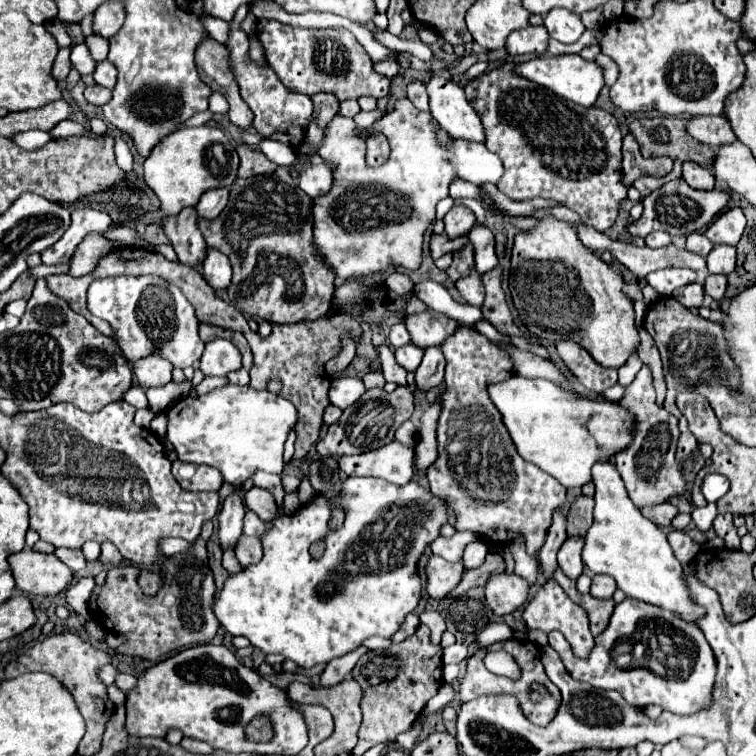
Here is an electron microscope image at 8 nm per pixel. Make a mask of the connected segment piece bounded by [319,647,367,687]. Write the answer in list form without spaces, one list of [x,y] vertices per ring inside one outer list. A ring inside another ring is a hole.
[[[357,647],[353,649],[351,653],[339,657],[339,659],[333,659],[327,663],[325,671],[321,673],[321,679],[319,679],[319,687],[333,687],[337,683],[341,683],[345,677],[351,675],[351,669],[355,667],[355,663],[359,661],[359,657],[365,653],[367,649],[365,647]]]

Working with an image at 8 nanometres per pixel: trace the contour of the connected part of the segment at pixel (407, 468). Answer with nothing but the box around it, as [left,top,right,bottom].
[339,441,413,485]

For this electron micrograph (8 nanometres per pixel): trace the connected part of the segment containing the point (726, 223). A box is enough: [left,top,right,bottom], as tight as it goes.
[705,207,745,245]

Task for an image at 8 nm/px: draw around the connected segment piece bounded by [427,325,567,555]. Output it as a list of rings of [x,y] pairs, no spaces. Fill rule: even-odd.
[[[459,325],[457,331],[441,343],[441,349],[447,359],[447,369],[445,369],[443,411],[437,427],[439,459],[427,473],[431,493],[443,499],[447,507],[455,513],[457,521],[453,527],[457,531],[475,531],[481,535],[481,539],[491,541],[489,545],[495,547],[505,547],[517,537],[523,537],[527,553],[535,555],[545,543],[547,529],[551,527],[551,513],[555,511],[555,507],[565,503],[567,489],[559,481],[551,479],[551,475],[539,471],[539,467],[525,461],[517,453],[497,407],[491,403],[487,395],[489,383],[501,383],[513,377],[513,361],[507,351],[503,349],[499,351],[499,347],[493,347],[493,343],[485,335],[467,325]]]

